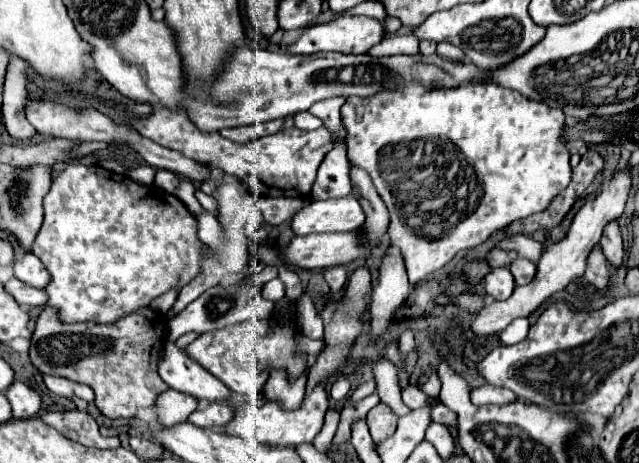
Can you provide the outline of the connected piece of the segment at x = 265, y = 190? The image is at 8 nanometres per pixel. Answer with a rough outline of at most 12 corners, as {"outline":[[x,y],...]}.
{"outline":[[158,109],[130,125],[256,196],[307,197],[326,127],[236,145]]}

